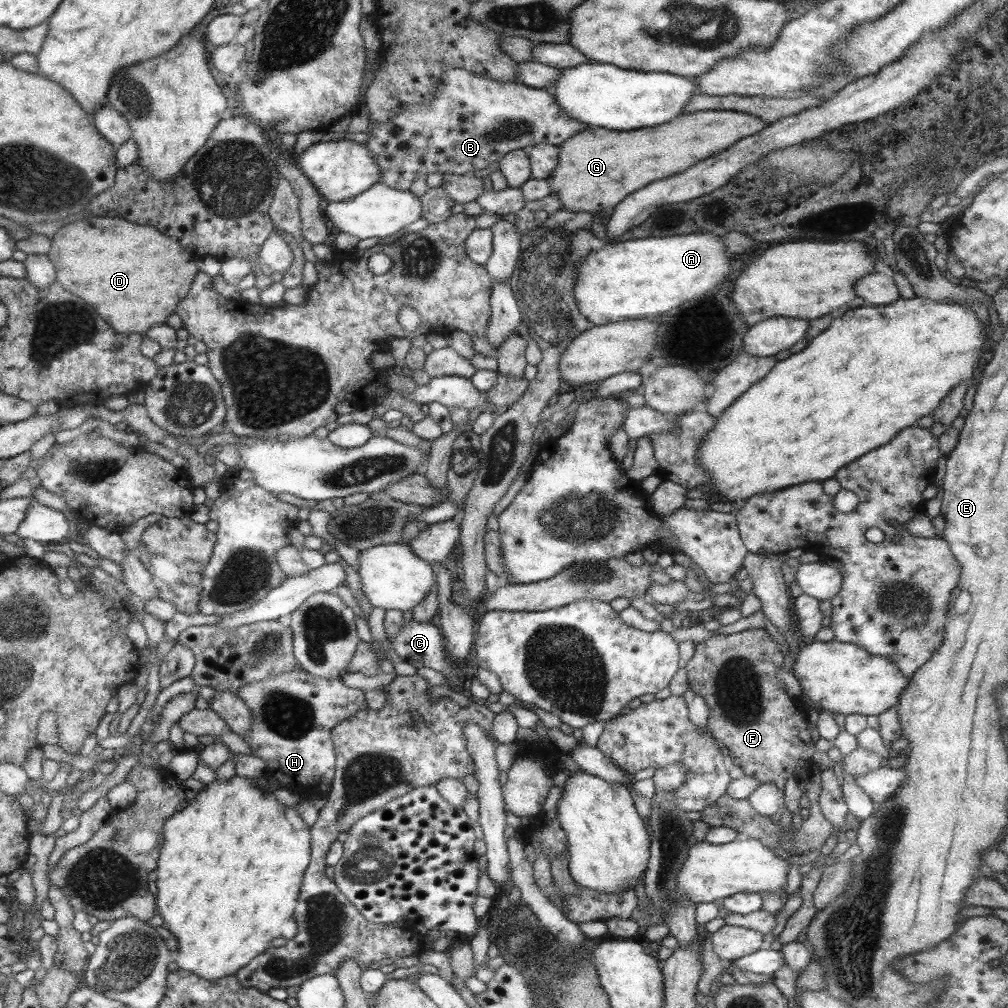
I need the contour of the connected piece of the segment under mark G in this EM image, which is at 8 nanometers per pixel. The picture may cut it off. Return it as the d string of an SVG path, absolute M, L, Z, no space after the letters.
M697 111L689 114L683 112L678 118L671 119L671 122L635 131L617 132L587 127L587 130L557 146L557 165L546 182L551 188L550 194L559 198L563 208L571 212L595 214L609 206L614 208L627 194L643 188L653 180L677 174L705 156L727 150L739 139L763 130L767 124L763 119L745 112Z

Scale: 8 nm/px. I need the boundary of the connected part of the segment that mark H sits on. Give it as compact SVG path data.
M295 666L289 671L269 675L267 679L239 687L237 696L250 707L251 713L254 714L251 731L241 737L250 749L250 754L263 760L266 780L277 782L280 788L299 795L302 800L327 797L337 764L332 732L342 720L350 719L359 708L366 706L364 691L347 687L339 676L329 679L315 677Z

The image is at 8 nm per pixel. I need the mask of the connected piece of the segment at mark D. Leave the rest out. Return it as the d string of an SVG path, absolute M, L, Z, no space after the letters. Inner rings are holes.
M89 216L68 225L59 225L47 255L55 263L58 284L69 292L75 292L76 296L83 296L91 306L99 310L101 317L105 318L116 332L127 335L138 333L143 336L152 325L165 324L165 319L174 313L177 302L186 296L198 272L196 258L183 249L176 239L159 234L155 228L151 228L151 225L139 228L137 223L119 216L101 218Z

